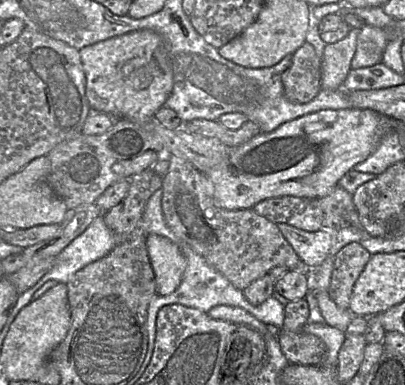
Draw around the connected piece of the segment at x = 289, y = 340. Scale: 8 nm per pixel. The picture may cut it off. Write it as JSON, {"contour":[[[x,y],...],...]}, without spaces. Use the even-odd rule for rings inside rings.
{"contour":[[[305,299],[284,305],[284,324],[278,332],[280,348],[292,365],[322,366],[327,352],[324,342],[303,332],[308,324],[309,307]]]}

